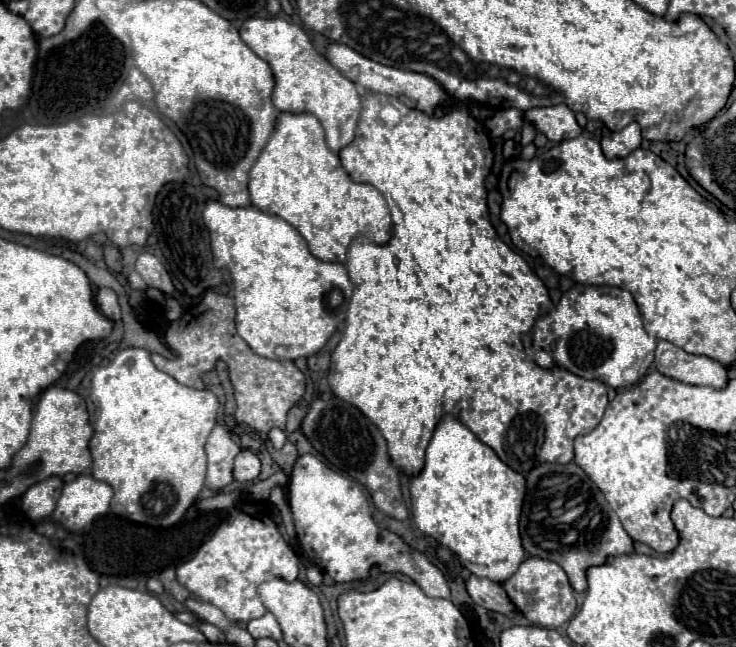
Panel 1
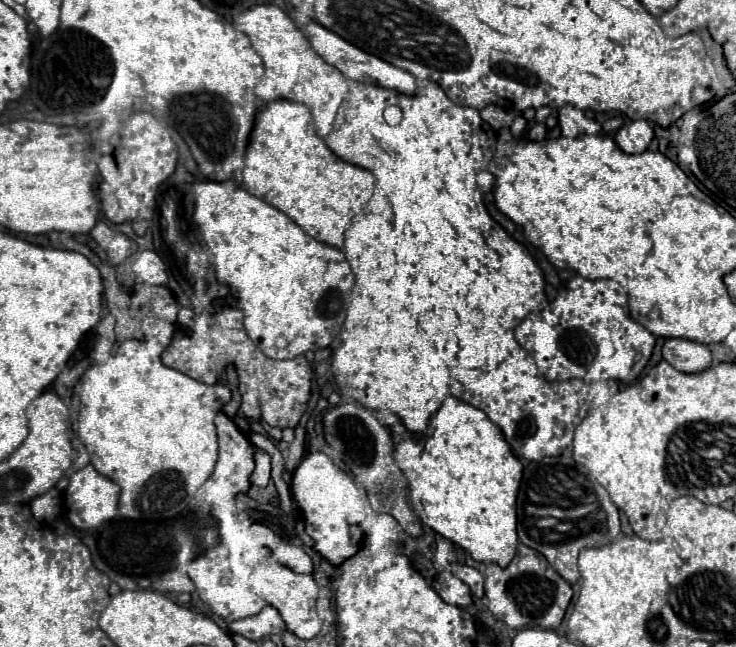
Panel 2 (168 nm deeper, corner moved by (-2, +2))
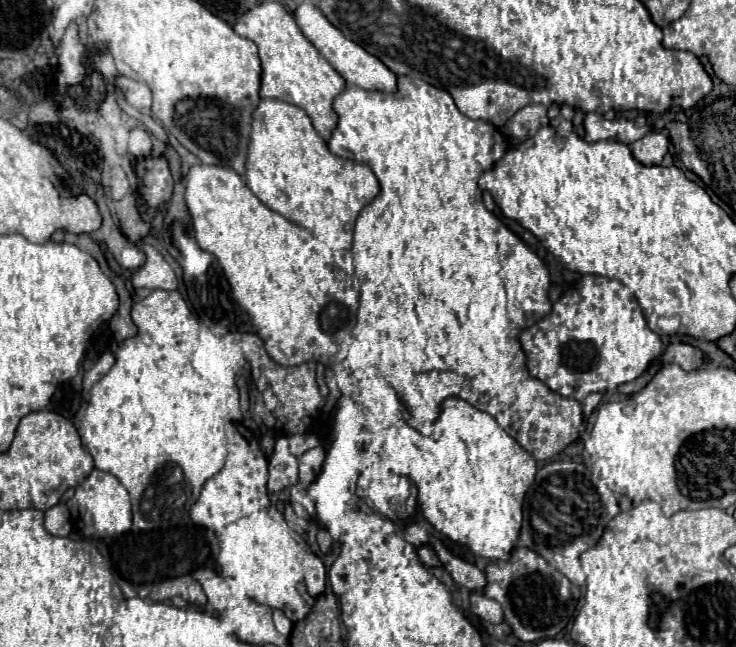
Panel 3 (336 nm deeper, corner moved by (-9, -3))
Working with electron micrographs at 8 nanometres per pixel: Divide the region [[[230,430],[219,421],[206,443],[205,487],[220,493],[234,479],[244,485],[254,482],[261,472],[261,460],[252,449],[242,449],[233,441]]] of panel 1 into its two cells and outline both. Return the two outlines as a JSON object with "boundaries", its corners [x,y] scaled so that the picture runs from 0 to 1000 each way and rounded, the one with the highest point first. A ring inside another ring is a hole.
{"boundaries":[[[[298,651],[280,685],[281,731],[277,751],[292,762],[299,762],[318,743],[318,713],[329,694],[311,668],[304,654]]],[[[327,694],[318,713],[318,740],[332,750],[345,745],[355,730],[355,711],[342,694]]]]}

